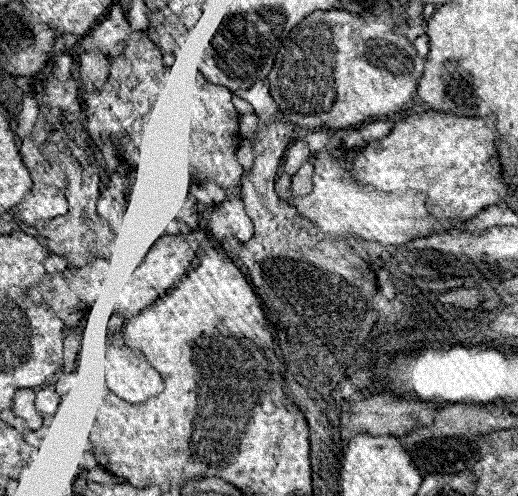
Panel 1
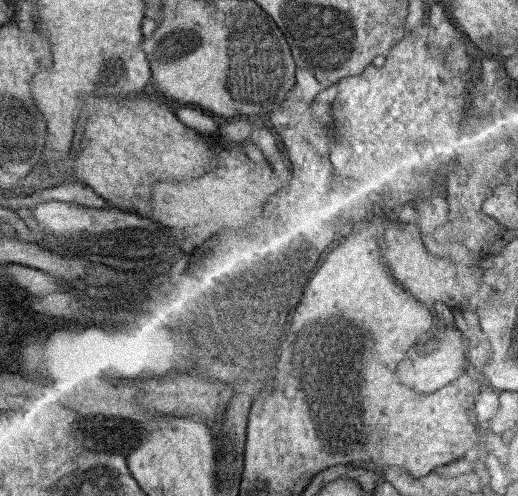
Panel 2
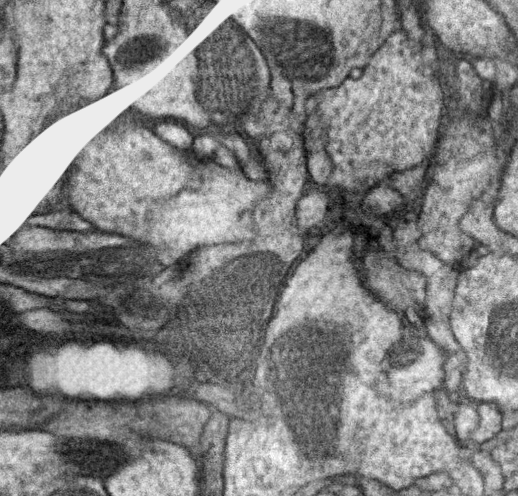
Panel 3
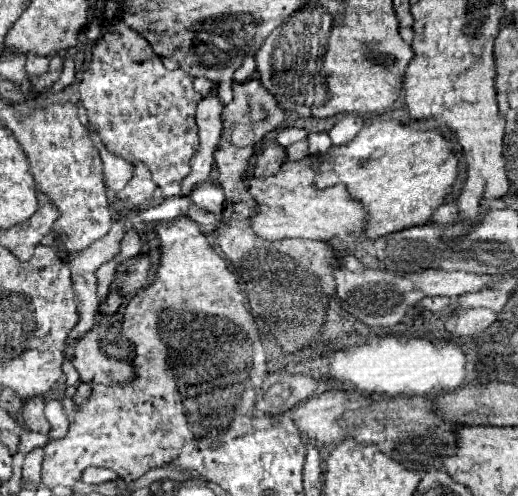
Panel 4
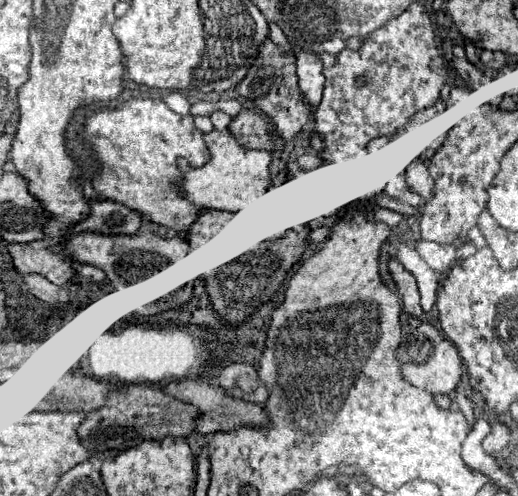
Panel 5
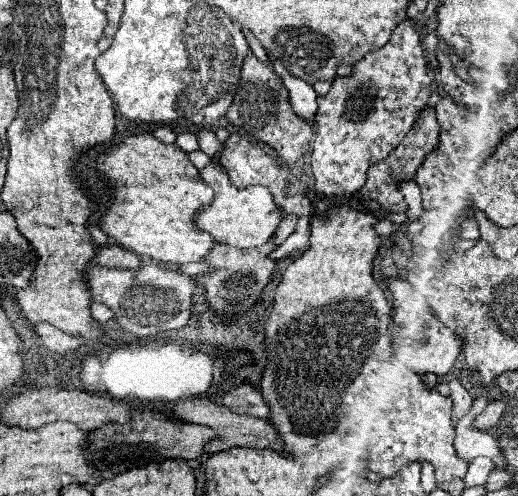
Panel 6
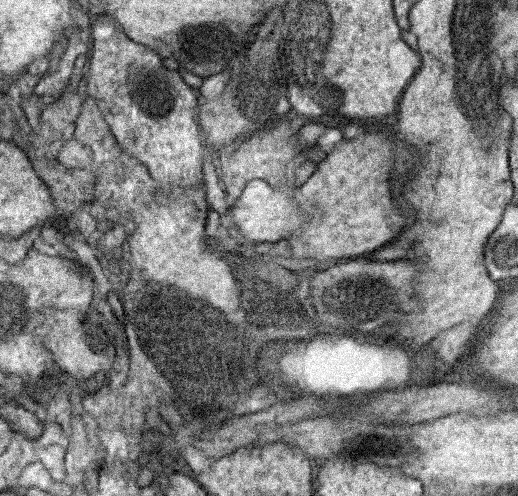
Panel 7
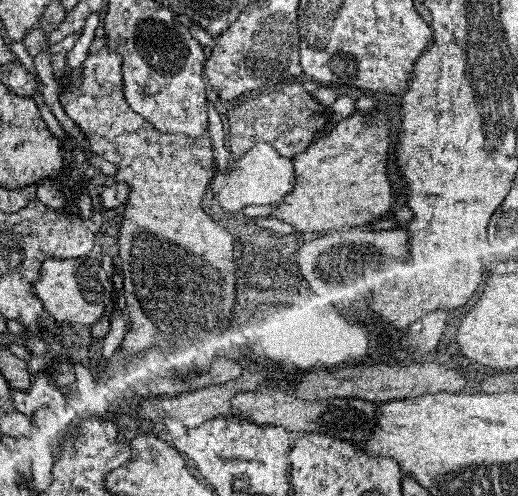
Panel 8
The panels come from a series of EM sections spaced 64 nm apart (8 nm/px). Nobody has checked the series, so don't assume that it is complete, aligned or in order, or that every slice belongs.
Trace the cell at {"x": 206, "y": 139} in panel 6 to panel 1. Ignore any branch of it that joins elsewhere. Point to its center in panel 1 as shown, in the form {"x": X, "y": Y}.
{"x": 302, "y": 184}

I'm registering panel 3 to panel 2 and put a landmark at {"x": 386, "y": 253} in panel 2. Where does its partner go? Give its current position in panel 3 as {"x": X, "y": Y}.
{"x": 355, "y": 265}

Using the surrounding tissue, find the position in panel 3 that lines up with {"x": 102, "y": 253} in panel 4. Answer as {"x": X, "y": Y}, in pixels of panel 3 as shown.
{"x": 423, "y": 261}

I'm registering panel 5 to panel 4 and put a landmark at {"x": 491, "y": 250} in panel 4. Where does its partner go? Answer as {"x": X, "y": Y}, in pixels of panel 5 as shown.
{"x": 26, "y": 215}

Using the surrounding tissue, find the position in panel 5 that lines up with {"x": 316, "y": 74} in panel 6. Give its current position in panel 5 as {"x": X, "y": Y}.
{"x": 324, "y": 45}

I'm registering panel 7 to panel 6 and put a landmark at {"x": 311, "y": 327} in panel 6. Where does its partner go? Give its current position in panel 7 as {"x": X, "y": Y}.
{"x": 204, "y": 321}

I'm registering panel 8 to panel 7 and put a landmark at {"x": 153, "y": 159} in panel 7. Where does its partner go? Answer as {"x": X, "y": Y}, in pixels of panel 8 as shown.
{"x": 161, "y": 116}

